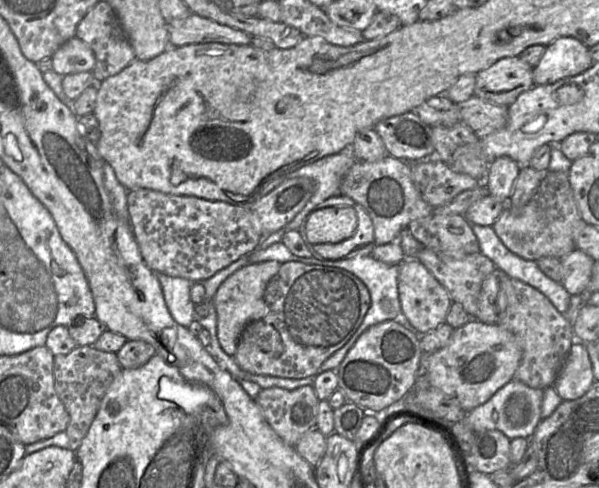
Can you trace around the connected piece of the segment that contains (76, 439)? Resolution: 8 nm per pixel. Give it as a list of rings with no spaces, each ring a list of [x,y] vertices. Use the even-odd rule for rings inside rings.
[[[77,346],[66,355],[55,356],[54,387],[70,416],[66,433],[73,451],[80,447],[104,395],[122,369],[116,353],[101,351],[93,346]]]

